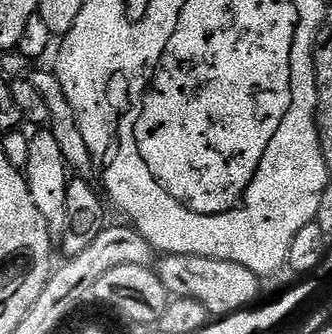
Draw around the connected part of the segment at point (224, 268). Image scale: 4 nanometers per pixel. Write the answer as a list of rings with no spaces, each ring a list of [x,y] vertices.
[[[167,254],[157,259],[156,273],[167,294],[175,298],[200,300],[211,316],[236,314],[257,303],[254,301],[258,298],[259,275],[244,268],[244,264],[191,254]]]

